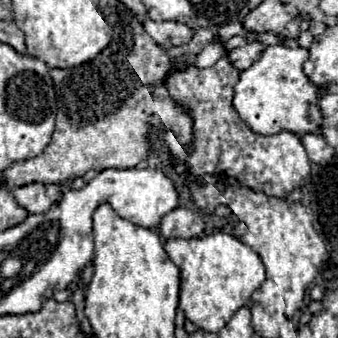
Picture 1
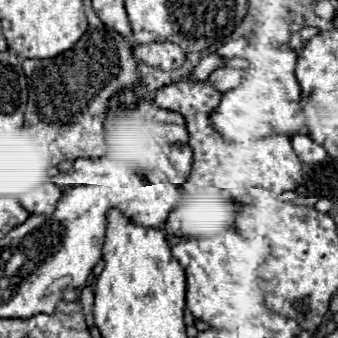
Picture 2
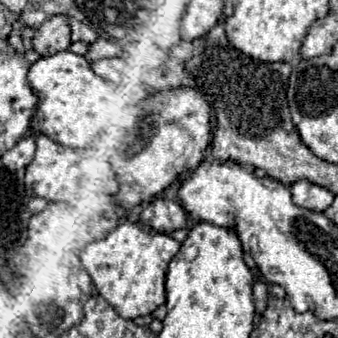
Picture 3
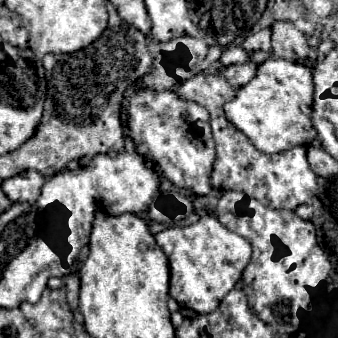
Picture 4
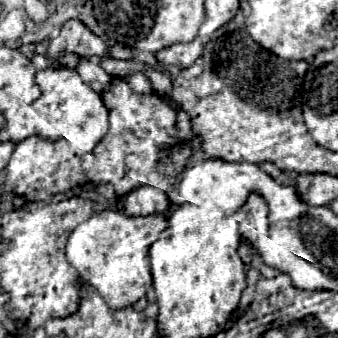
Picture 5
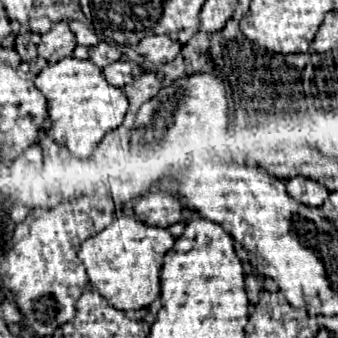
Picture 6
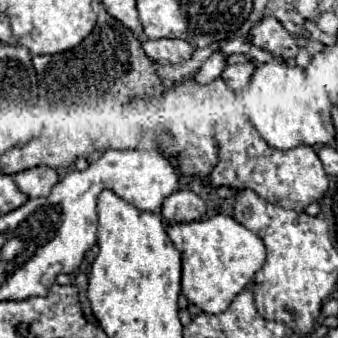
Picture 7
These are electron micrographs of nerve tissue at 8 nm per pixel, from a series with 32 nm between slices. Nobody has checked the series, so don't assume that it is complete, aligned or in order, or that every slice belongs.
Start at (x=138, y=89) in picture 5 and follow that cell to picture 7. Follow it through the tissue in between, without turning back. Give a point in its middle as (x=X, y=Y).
(x=215, y=65)

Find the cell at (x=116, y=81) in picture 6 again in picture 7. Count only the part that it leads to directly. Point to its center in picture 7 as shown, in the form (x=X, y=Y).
(x=237, y=76)

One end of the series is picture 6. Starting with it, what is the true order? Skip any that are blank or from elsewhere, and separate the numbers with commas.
6, 3, 4, 2, 7, 1, 5

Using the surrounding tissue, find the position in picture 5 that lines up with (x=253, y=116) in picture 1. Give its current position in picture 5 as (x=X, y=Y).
(x=91, y=139)

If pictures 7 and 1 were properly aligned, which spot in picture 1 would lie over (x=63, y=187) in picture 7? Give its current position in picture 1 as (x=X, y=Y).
(x=60, y=204)

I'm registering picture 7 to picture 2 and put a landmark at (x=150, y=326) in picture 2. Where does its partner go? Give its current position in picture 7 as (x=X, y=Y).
(x=144, y=311)

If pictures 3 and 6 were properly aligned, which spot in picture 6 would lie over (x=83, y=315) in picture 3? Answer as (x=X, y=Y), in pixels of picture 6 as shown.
(x=77, y=309)

